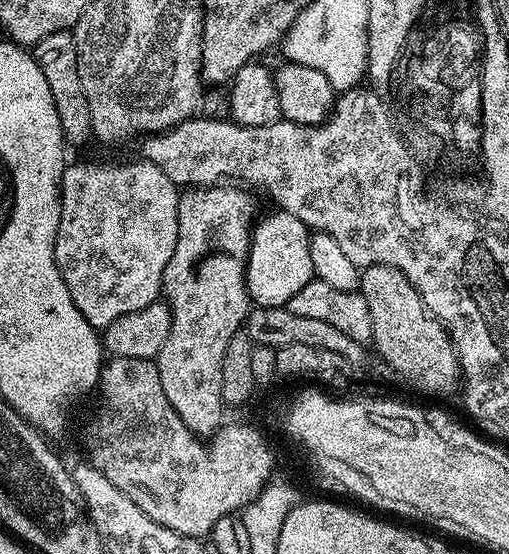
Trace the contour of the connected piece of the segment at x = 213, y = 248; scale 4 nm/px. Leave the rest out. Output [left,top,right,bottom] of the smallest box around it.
[156,185,256,437]

